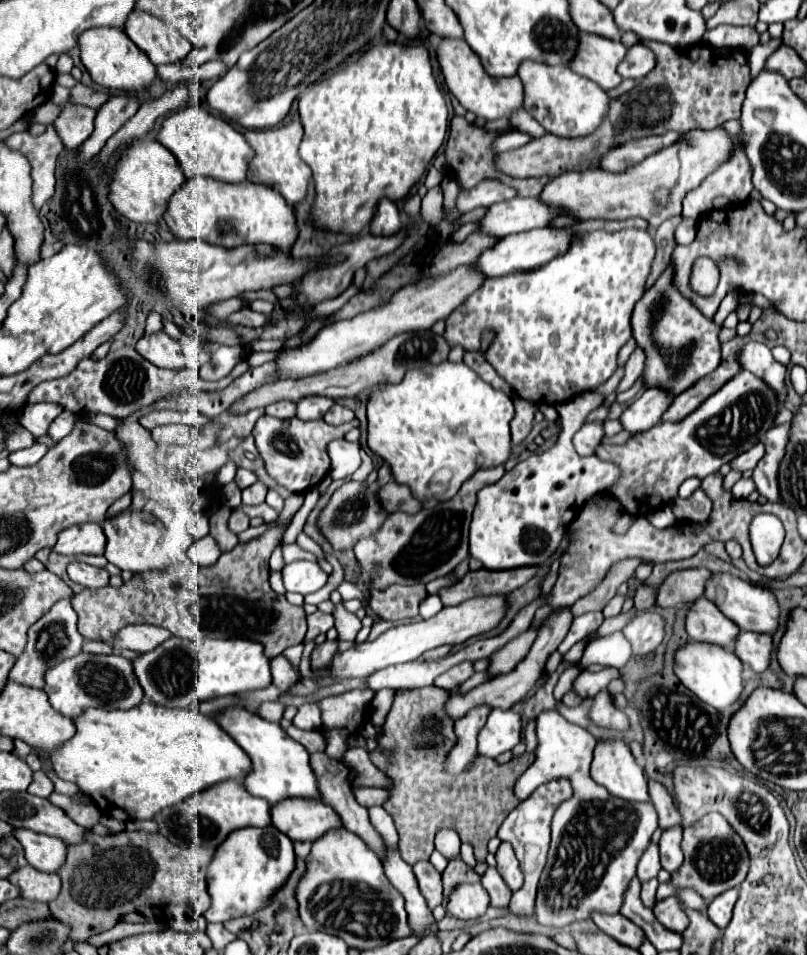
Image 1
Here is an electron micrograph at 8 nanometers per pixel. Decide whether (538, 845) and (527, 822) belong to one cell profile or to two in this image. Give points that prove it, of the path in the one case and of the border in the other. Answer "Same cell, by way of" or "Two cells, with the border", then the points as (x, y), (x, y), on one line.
Same cell, by way of (530, 834)

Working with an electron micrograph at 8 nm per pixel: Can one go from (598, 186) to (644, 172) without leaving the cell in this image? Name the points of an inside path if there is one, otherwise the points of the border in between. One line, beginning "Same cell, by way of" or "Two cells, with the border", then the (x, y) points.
Same cell, by way of (621, 181)

